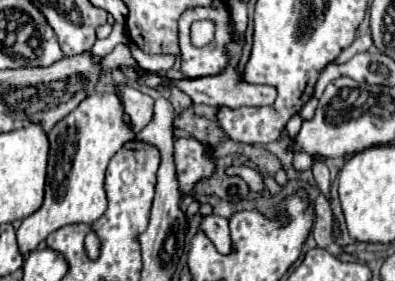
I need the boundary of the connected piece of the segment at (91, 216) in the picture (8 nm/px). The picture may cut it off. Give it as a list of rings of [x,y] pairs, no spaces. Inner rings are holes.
[[[93,93],[85,97],[65,119],[61,119],[47,135],[49,165],[45,183],[45,201],[17,229],[21,253],[33,251],[45,237],[63,225],[93,223],[107,207],[105,169],[109,159],[131,139],[135,139],[133,123],[123,119],[123,103],[117,93]]]

